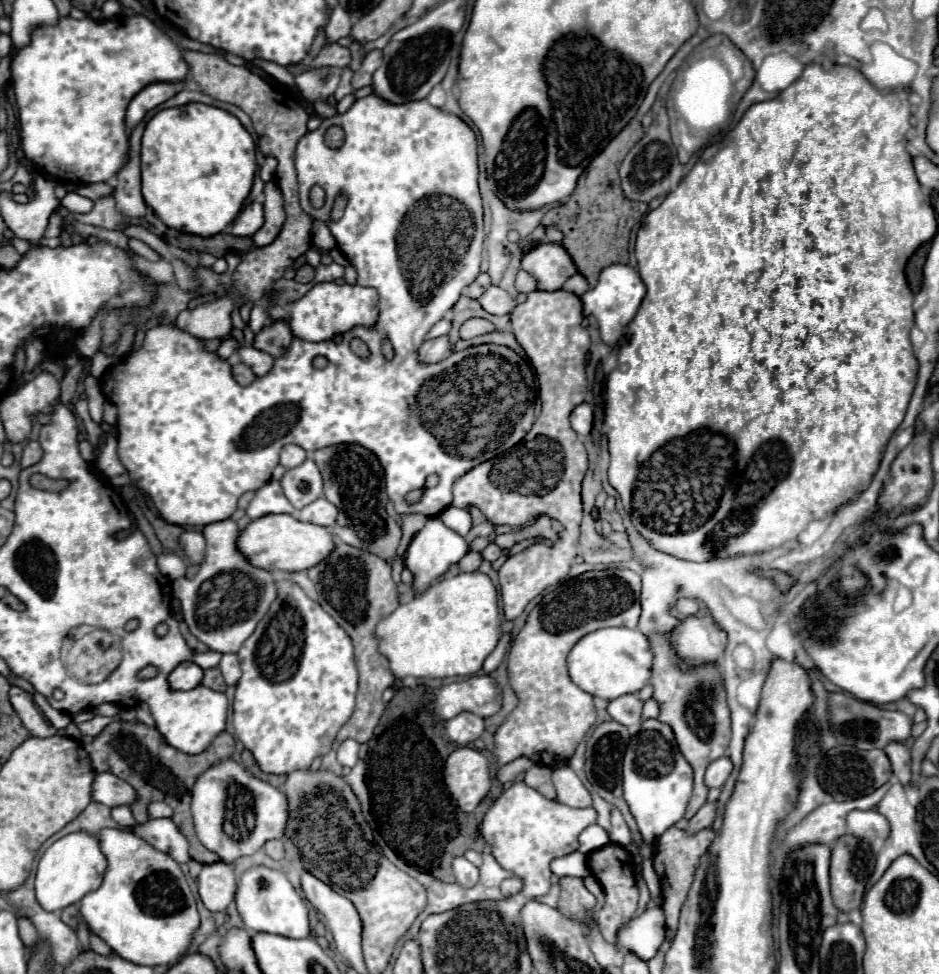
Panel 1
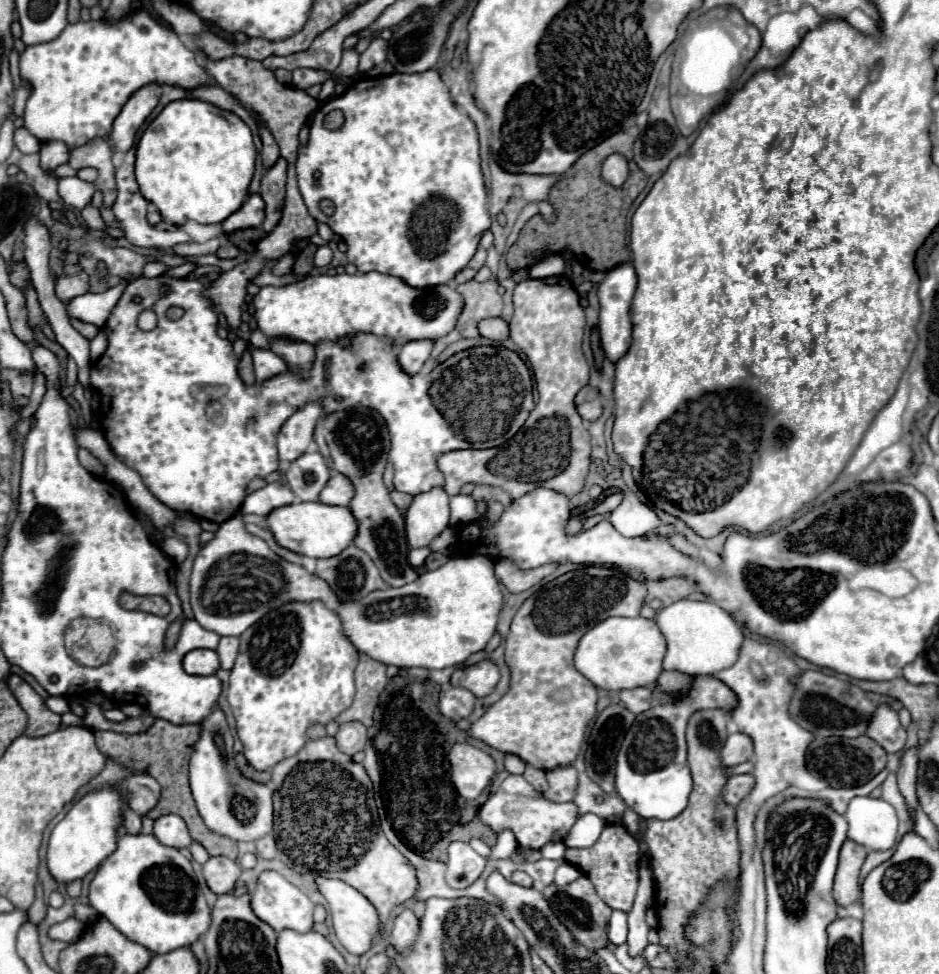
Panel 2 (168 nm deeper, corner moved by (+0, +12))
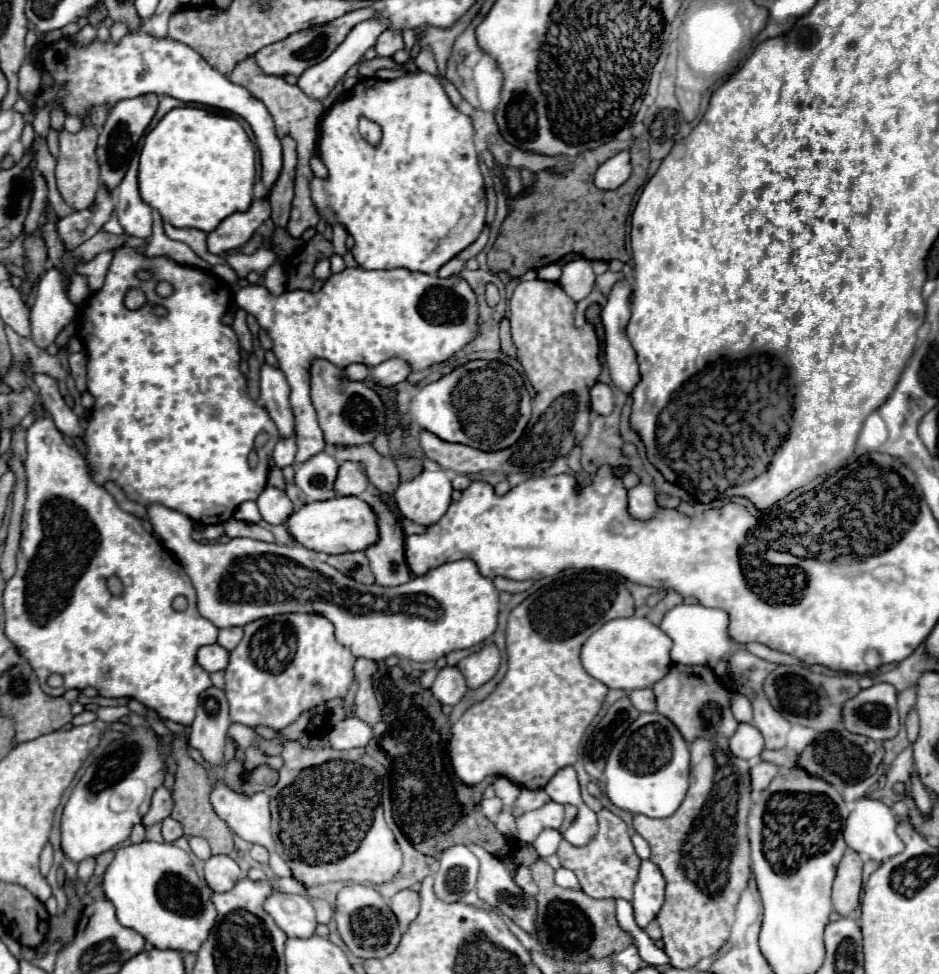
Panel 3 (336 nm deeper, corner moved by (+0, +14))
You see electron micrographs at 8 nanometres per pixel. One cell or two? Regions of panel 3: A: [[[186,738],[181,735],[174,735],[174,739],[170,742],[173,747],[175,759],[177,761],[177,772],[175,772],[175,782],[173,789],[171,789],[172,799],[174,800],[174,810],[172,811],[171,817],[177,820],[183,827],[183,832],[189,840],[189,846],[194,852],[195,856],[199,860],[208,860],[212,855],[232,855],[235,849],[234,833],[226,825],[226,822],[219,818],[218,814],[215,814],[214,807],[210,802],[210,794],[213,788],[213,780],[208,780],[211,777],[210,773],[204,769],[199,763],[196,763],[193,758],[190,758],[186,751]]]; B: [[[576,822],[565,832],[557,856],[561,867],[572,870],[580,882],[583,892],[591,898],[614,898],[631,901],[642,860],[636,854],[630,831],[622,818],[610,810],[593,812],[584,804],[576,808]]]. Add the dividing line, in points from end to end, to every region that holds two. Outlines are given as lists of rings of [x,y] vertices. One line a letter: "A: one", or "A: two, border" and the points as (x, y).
A: two, border (188, 837), (202, 837), (207, 842), (212, 854)
B: two, border (597, 813), (596, 830), (584, 845), (574, 845), (564, 840)

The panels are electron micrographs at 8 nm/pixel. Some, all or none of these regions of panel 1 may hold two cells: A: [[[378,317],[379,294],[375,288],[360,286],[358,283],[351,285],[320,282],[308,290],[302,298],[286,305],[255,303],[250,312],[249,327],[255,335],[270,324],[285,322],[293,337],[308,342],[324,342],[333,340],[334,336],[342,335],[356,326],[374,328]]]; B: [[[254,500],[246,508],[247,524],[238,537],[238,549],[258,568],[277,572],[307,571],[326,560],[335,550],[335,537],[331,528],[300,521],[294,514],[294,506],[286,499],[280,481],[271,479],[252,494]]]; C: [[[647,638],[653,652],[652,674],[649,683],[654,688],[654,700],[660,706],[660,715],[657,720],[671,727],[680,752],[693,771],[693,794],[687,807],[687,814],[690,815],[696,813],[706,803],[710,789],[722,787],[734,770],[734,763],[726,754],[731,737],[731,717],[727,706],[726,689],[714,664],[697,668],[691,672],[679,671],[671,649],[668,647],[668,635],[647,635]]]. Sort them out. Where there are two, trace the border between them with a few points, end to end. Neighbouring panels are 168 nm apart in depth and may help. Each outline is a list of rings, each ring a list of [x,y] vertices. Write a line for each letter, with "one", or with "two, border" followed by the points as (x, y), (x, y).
A: one
B: two, border (289, 514), (284, 512), (268, 513), (248, 521)
C: two, border (725, 754), (716, 758), (705, 770), (704, 780), (710, 788)

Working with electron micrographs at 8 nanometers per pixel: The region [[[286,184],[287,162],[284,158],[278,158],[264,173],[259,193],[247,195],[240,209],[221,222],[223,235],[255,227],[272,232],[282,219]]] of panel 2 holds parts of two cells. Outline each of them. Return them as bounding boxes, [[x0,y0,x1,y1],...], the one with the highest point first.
[[260,158,287,233],[221,193,265,236]]

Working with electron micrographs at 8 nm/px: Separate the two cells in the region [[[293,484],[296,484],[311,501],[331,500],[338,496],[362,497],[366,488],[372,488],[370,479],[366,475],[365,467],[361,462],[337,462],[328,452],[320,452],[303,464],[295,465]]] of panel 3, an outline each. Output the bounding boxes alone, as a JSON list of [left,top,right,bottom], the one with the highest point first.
[[293,452,340,501],[334,461,372,497]]

